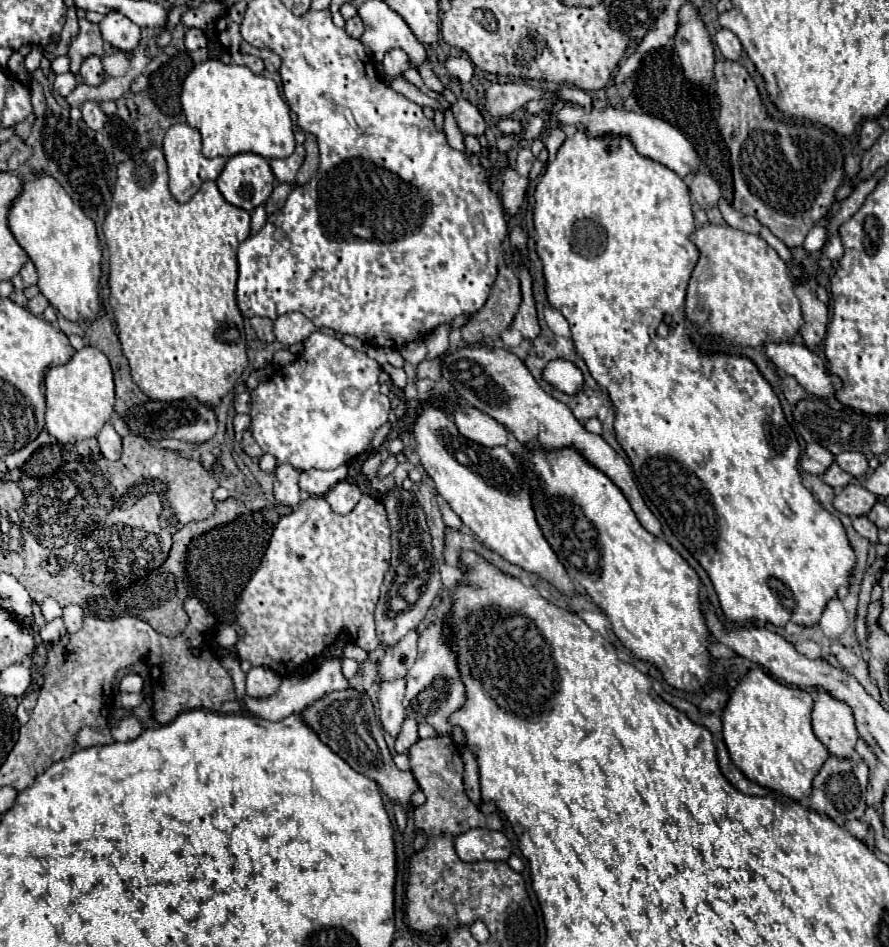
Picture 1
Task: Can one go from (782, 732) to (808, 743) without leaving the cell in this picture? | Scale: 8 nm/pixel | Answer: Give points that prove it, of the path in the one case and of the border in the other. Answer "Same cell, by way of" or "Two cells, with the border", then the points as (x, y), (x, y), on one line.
Same cell, by way of (793, 741)

